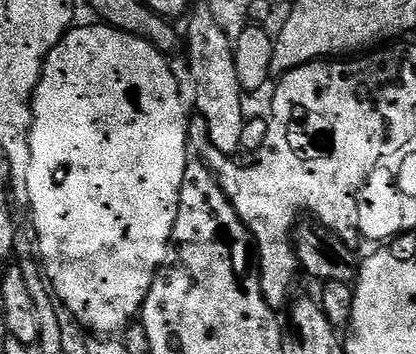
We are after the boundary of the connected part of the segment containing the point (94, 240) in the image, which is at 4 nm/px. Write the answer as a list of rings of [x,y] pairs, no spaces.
[[[96,24],[93,26],[78,26],[70,29],[69,33],[62,38],[59,45],[45,57],[45,66],[41,70],[41,79],[37,81],[37,90],[33,93],[33,123],[31,124],[31,132],[29,133],[29,143],[31,144],[31,168],[27,172],[27,192],[29,197],[27,205],[33,213],[33,226],[31,225],[32,233],[35,235],[35,250],[39,255],[39,265],[47,279],[48,285],[51,287],[52,293],[55,295],[56,301],[62,307],[64,305],[69,309],[69,314],[81,326],[86,326],[89,330],[94,330],[94,335],[97,336],[117,336],[124,331],[125,327],[130,322],[134,321],[141,313],[141,305],[145,302],[147,292],[151,288],[151,284],[155,280],[157,270],[163,263],[165,257],[169,255],[169,241],[171,240],[171,232],[175,228],[175,216],[179,212],[179,192],[183,184],[183,172],[185,165],[191,160],[191,151],[189,149],[188,140],[188,117],[185,112],[185,102],[181,99],[181,90],[177,87],[177,78],[173,75],[173,70],[169,67],[169,62],[162,51],[157,50],[150,44],[146,38],[140,38],[134,34],[128,34],[122,30],[116,30],[113,26],[104,24]]]

